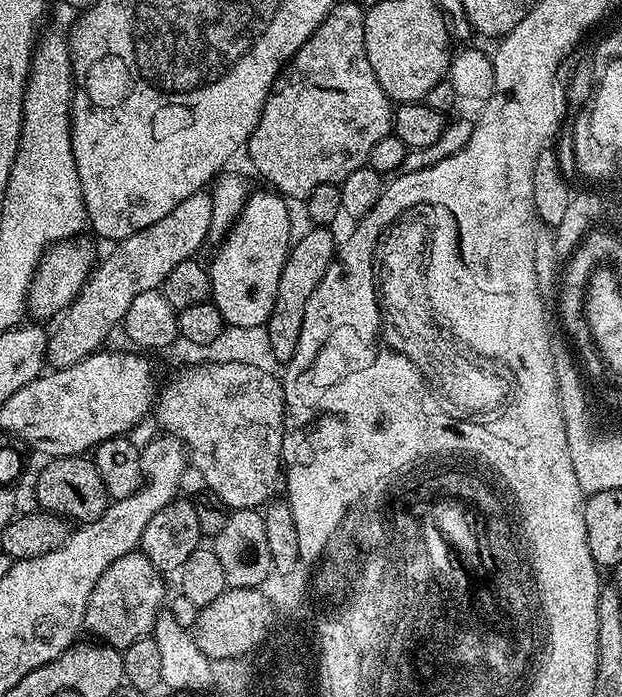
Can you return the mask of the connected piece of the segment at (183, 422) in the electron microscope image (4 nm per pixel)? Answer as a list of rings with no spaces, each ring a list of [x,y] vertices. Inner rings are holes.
[[[204,362],[184,368],[168,385],[161,387],[154,405],[154,417],[167,435],[182,441],[191,467],[200,471],[203,487],[218,494],[229,510],[255,508],[269,503],[276,479],[282,476],[280,437],[284,432],[284,386],[275,375],[263,373],[242,362],[218,364]]]

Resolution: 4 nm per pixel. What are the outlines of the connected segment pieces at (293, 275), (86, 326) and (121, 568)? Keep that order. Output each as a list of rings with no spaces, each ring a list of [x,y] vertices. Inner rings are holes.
[[[312,226],[309,229],[305,236],[295,237],[292,249],[288,251],[286,266],[282,266],[282,278],[278,278],[278,298],[266,325],[273,353],[282,364],[291,361],[296,353],[298,338],[302,334],[306,302],[310,302],[310,294],[318,290],[318,282],[322,282],[338,251],[338,239],[336,240],[331,227]]]
[[[207,191],[195,192],[190,194],[190,198],[186,198],[186,202],[178,202],[178,206],[174,206],[174,210],[170,210],[170,214],[166,214],[166,218],[162,218],[158,222],[154,222],[154,226],[146,226],[146,230],[138,230],[138,234],[130,234],[125,240],[115,241],[111,245],[112,253],[105,258],[104,261],[97,263],[92,269],[91,276],[84,284],[84,289],[72,299],[71,304],[60,313],[58,319],[55,321],[56,330],[52,330],[48,340],[48,355],[47,361],[55,368],[65,368],[66,366],[76,365],[78,361],[84,360],[86,357],[91,356],[93,352],[99,351],[105,344],[104,340],[112,331],[121,327],[126,310],[130,306],[130,302],[134,302],[134,298],[138,298],[138,294],[146,294],[147,292],[155,292],[163,285],[165,278],[170,274],[170,270],[174,270],[174,266],[178,266],[178,262],[186,262],[193,259],[197,255],[196,251],[204,244],[204,239],[209,239],[212,231],[212,198]]]
[[[139,550],[118,558],[118,562],[110,562],[110,566],[106,566],[106,574],[102,574],[102,578],[98,578],[98,586],[94,586],[94,590],[90,594],[90,602],[86,606],[84,628],[92,631],[93,637],[99,638],[103,643],[119,650],[130,647],[143,636],[151,636],[152,627],[156,624],[158,614],[166,604],[164,580],[165,577],[152,565],[150,558],[146,558]]]

